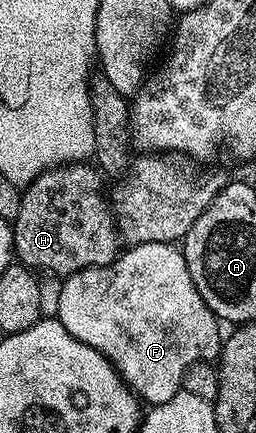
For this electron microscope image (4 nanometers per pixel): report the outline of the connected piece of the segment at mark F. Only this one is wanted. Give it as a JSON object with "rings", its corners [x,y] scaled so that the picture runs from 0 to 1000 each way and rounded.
{"rings":[[[676,561],[527,566],[492,573],[438,612],[316,621],[250,642],[230,672],[219,739],[262,755],[293,783],[449,829],[492,882],[566,931],[602,924],[598,896],[609,889],[645,889],[641,915],[680,917],[699,903],[719,861],[770,836],[844,836],[859,827],[871,794],[855,737],[777,681],[738,633],[719,582]]]}

